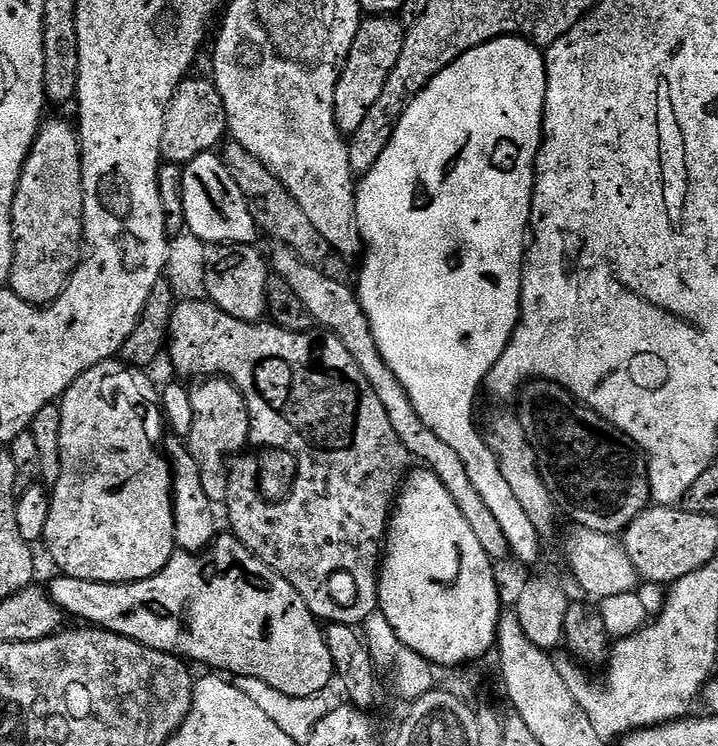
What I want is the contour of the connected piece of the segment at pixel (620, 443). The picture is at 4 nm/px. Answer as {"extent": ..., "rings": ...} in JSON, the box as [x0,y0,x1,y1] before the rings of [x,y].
{"extent":[518,380,652,536],"rings":[[[533,380],[524,385],[522,389],[522,397],[524,401],[521,402],[520,408],[518,407],[518,415],[522,426],[526,430],[526,438],[534,446],[536,451],[536,466],[540,469],[542,478],[546,482],[546,486],[552,492],[552,499],[557,502],[562,502],[568,507],[570,515],[576,519],[575,523],[582,528],[589,528],[595,532],[601,532],[607,536],[616,536],[622,534],[628,527],[634,523],[635,520],[644,513],[650,506],[652,500],[652,487],[650,486],[650,478],[648,477],[648,461],[642,455],[642,449],[639,444],[633,442],[628,435],[622,430],[618,430],[618,426],[614,426],[606,418],[599,416],[594,410],[590,410],[584,404],[577,402],[560,384],[555,384],[553,380]]]}

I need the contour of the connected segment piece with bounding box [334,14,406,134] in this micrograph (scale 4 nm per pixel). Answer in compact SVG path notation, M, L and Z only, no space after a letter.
M372 14L361 19L354 46L340 72L340 81L334 94L336 125L345 134L356 132L358 126L362 126L366 114L370 114L370 106L374 106L374 102L378 102L378 97L382 95L382 86L386 86L390 70L398 66L398 54L402 54L406 28L396 19L392 14Z

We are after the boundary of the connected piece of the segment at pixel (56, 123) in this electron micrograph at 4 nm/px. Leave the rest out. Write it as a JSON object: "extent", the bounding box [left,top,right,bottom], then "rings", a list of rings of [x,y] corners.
{"extent":[11,119,85,306],"rings":[[[45,119],[40,125],[40,130],[36,134],[36,140],[32,144],[30,154],[24,163],[24,169],[20,175],[18,182],[18,190],[14,198],[14,206],[12,207],[12,224],[14,225],[14,238],[16,239],[16,253],[14,254],[14,270],[12,271],[11,289],[14,294],[18,294],[18,298],[28,301],[30,304],[37,306],[47,306],[52,301],[57,300],[64,292],[64,287],[68,284],[68,279],[76,272],[76,268],[80,265],[82,252],[80,247],[85,247],[84,238],[84,183],[82,182],[82,166],[83,160],[80,159],[80,137],[77,129],[72,128],[64,120],[48,120]]]}

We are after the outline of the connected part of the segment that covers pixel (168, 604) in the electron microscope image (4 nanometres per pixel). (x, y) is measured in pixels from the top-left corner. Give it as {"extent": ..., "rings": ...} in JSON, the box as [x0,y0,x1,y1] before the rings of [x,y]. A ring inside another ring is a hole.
{"extent":[50,535,336,697],"rings":[[[217,535],[207,552],[177,551],[158,574],[135,580],[133,584],[103,584],[57,575],[57,580],[50,584],[52,600],[69,617],[77,616],[80,619],[77,621],[125,636],[147,648],[179,656],[193,665],[205,664],[208,667],[205,669],[232,678],[262,679],[286,695],[319,697],[336,675],[321,621],[316,619],[298,590],[294,590],[286,578],[263,564],[235,535],[227,535]]]}

